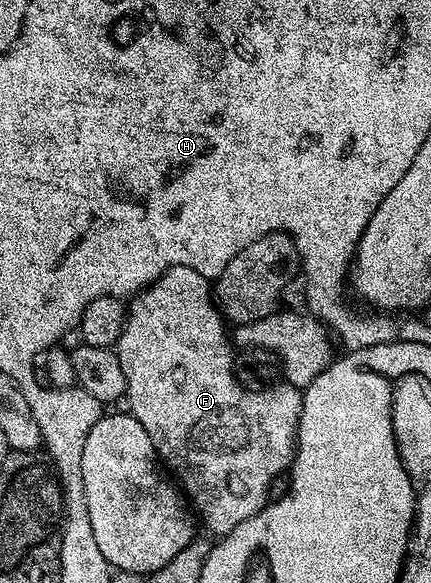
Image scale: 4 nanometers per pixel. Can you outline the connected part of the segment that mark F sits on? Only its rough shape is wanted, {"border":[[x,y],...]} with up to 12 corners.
{"border":[[169,267],[113,348],[208,534],[261,512],[303,393],[235,379],[213,285]]}

